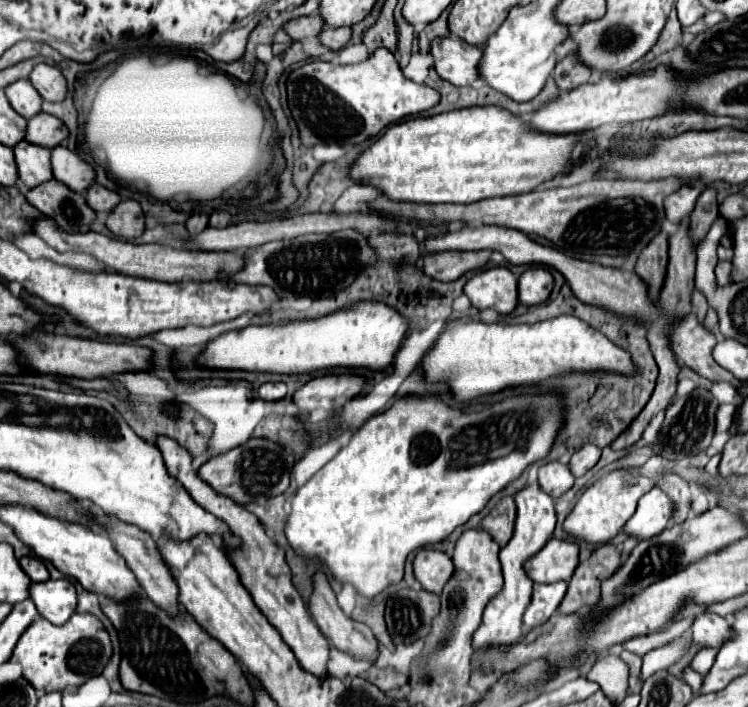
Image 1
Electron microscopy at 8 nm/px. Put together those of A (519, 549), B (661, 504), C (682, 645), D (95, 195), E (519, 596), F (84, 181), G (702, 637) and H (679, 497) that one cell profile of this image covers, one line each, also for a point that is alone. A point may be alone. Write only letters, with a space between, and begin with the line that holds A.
A E
B
C
D
F
G
H

